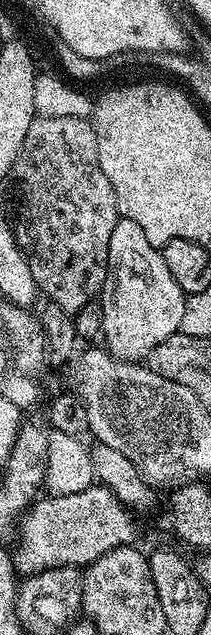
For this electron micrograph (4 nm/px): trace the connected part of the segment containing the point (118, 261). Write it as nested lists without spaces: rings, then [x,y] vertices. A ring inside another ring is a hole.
[[[112,231],[109,241],[109,268],[116,272],[116,283],[110,301],[100,311],[100,321],[116,323],[116,349],[109,356],[119,361],[137,362],[142,355],[151,354],[155,347],[179,332],[184,315],[185,294],[172,278],[161,250],[148,239],[118,239]]]

